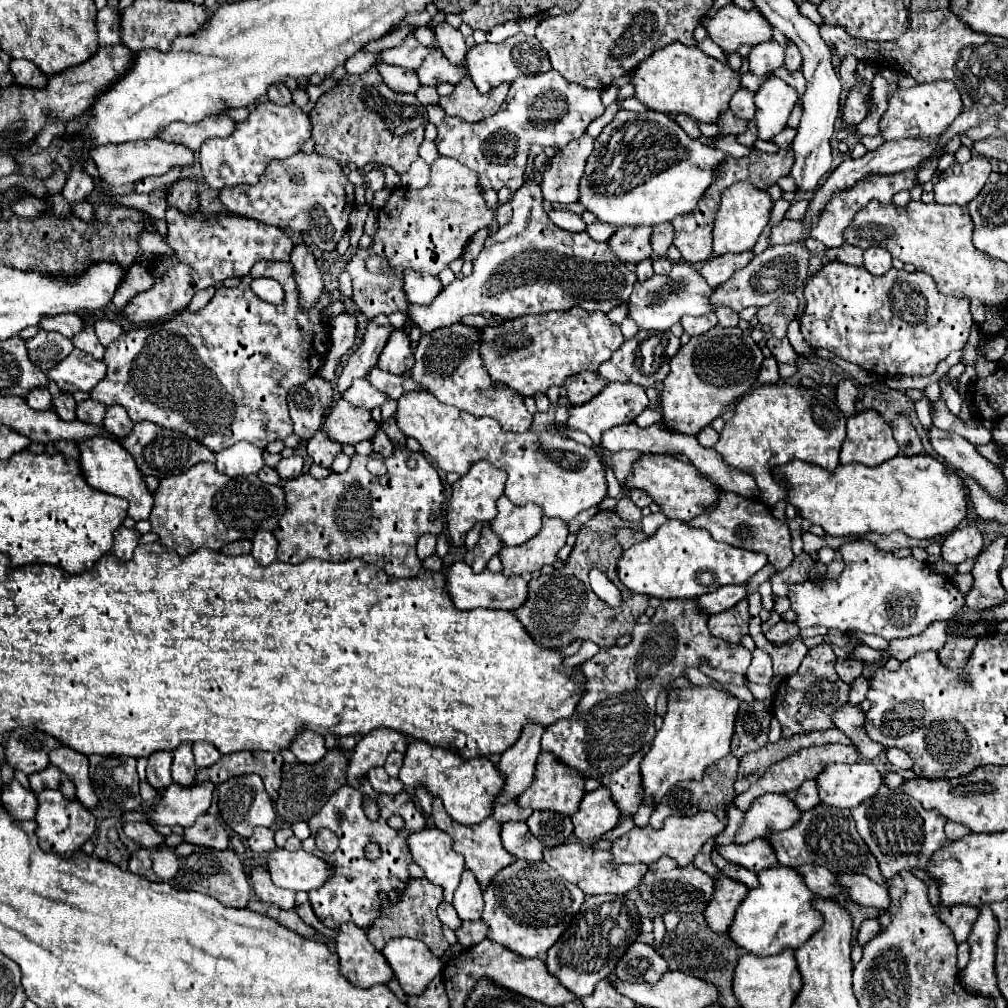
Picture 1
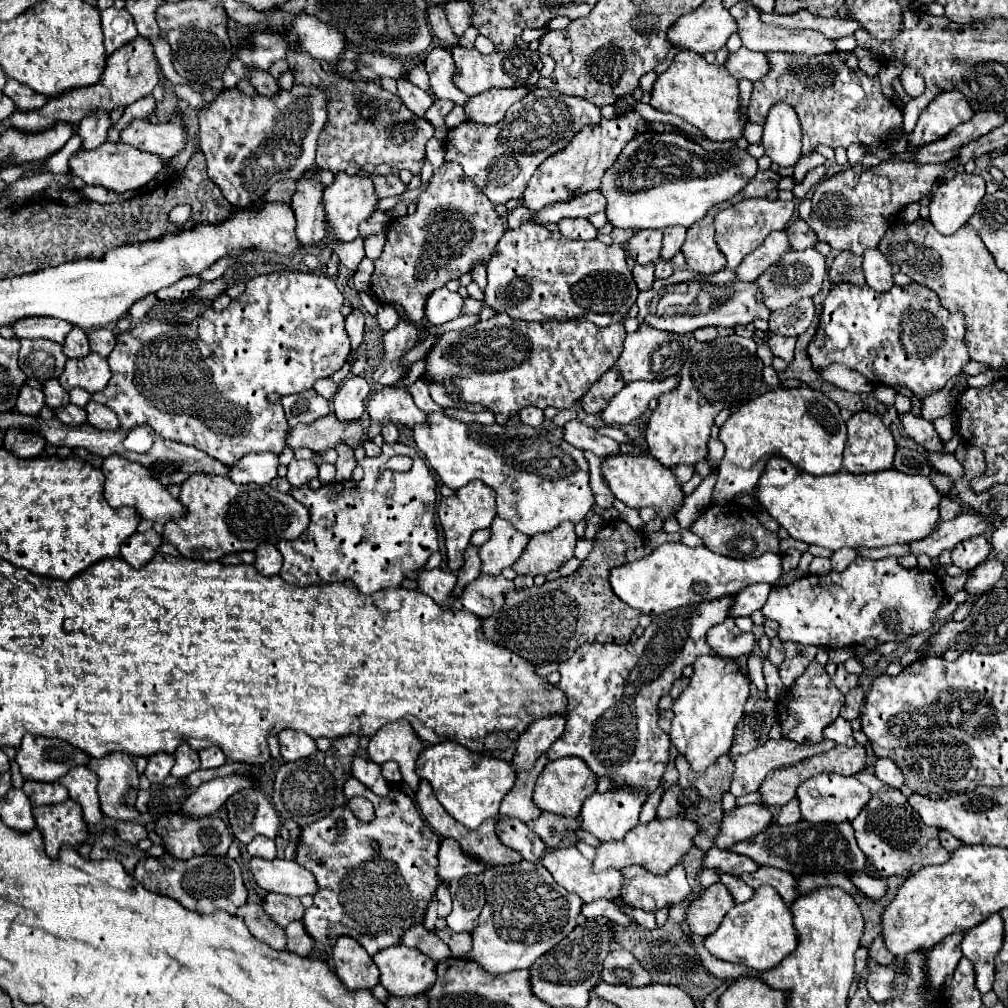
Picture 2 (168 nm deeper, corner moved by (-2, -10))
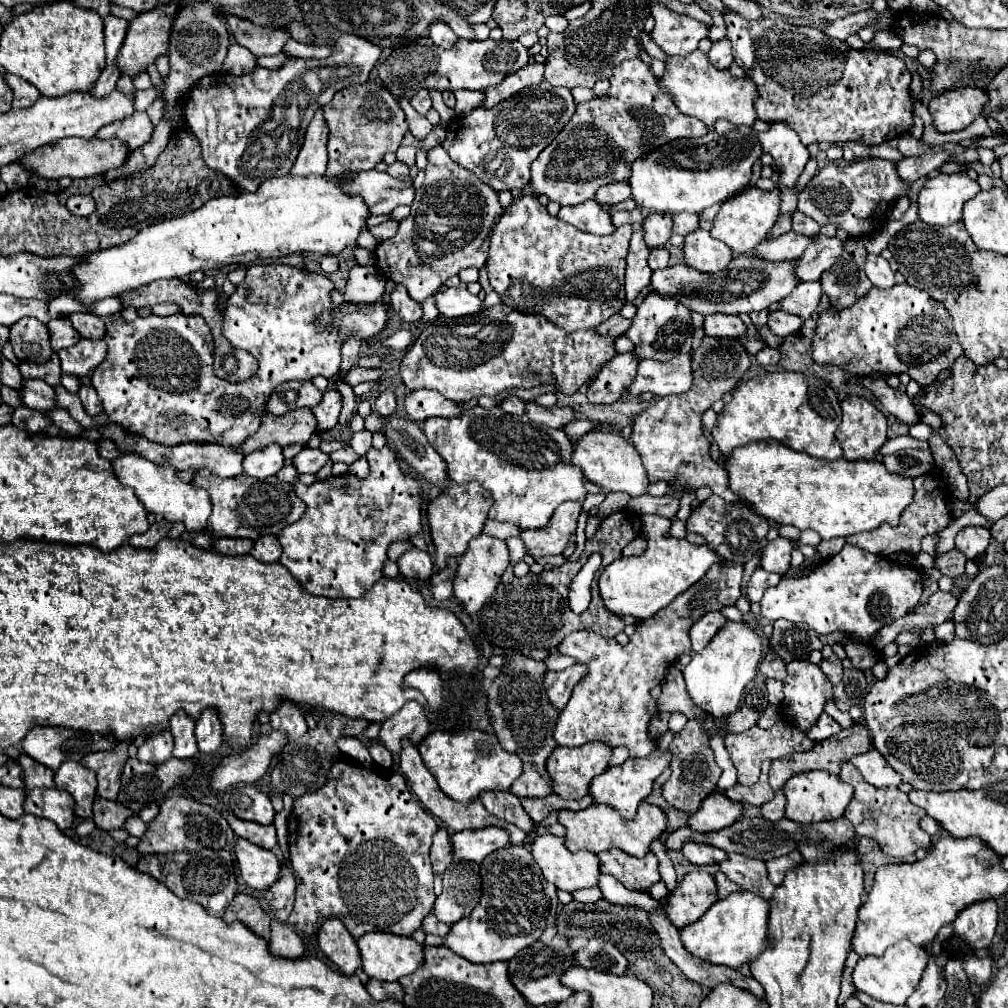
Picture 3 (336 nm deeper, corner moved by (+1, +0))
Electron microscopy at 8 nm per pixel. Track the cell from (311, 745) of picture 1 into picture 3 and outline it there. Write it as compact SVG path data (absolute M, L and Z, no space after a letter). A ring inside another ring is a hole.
M285 704L285 706L281 706L279 710L275 710L269 718L271 718L273 730L285 732L289 742L301 738L301 736L307 732L307 722L305 722L303 714L297 712L297 706Z

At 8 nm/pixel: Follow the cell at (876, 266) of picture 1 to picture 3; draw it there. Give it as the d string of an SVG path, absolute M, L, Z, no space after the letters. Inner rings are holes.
M869 254L865 260L865 274L877 288L889 288L895 284L893 270L889 262L879 254Z

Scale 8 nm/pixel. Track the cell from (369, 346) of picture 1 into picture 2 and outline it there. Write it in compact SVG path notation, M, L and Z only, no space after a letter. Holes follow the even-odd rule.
M350 374L344 380L342 388L336 392L336 396L332 398L332 412L334 412L336 420L348 422L348 420L360 418L364 412L364 400L366 400L368 392L370 392L370 386L368 386L366 378Z

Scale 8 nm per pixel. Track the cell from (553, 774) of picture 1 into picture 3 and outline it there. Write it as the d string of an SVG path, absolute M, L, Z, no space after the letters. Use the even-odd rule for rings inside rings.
M587 742L579 748L557 746L545 766L553 792L565 800L581 800L589 792L589 782L607 768L609 758L611 748L601 742Z

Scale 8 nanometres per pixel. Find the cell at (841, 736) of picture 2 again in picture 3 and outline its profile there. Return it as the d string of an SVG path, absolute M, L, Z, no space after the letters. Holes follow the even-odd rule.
M821 714L821 718L817 720L817 726L813 726L813 730L809 730L809 738L811 740L825 740L825 738L829 738L829 736L835 736L835 734L839 734L843 728L831 718L831 716L827 716L827 714Z

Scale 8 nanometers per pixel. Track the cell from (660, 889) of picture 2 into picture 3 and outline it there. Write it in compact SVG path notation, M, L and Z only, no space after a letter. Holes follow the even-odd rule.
M607 850L599 854L601 872L613 874L625 888L631 890L649 890L653 884L661 880L659 876L659 860L653 852L645 858L633 858L621 850Z

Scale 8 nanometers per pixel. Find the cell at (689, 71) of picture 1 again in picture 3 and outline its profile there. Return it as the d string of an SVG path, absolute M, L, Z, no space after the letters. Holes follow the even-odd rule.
M695 50L687 56L669 56L665 62L665 74L659 78L659 86L673 98L673 104L683 114L699 118L707 128L713 128L715 120L719 118L735 126L753 126L757 120L753 110L757 92L749 78L735 78L729 70L717 70L701 50Z

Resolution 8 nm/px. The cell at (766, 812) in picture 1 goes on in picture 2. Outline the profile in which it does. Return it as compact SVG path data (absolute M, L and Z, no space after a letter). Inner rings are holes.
M760 804L736 806L732 812L724 812L720 832L714 838L716 848L726 850L740 840L750 840L772 822L772 812Z

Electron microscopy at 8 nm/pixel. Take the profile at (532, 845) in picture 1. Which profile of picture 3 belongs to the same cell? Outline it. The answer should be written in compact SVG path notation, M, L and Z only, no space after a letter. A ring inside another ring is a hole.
M485 792L485 794L481 794L479 800L487 808L487 812L493 814L495 818L515 824L517 828L525 830L529 838L537 836L537 826L531 822L529 814L525 814L521 800L517 796L513 796L511 792Z

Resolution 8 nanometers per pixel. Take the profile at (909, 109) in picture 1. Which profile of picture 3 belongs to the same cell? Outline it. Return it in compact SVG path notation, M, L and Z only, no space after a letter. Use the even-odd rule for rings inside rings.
M977 86L953 88L935 96L929 102L929 114L933 118L935 130L953 132L967 128L977 118L987 100L989 98L985 90Z

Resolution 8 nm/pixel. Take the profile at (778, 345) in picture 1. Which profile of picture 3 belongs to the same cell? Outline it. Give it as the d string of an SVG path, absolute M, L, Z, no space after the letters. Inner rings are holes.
M771 312L769 314L769 330L775 334L775 336L785 336L785 334L793 334L797 328L801 328L801 318L797 318L795 314L789 314L789 312Z

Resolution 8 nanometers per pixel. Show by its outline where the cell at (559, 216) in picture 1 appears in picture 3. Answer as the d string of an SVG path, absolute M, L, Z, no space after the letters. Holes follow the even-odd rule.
M587 200L583 204L577 206L563 206L557 214L559 220L589 232L589 234L597 234L597 236L605 236L611 234L615 228L611 224L611 216L607 210L603 210L597 202Z

